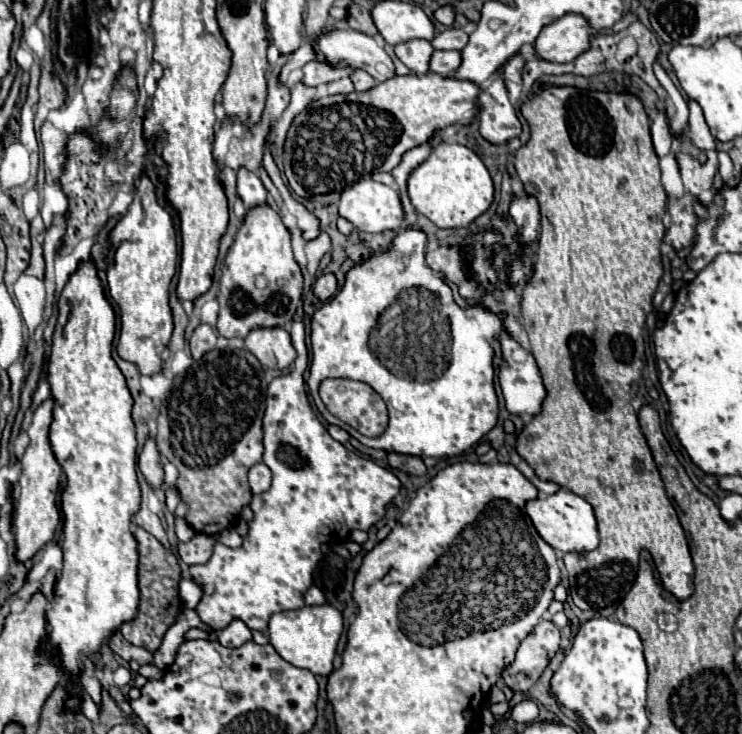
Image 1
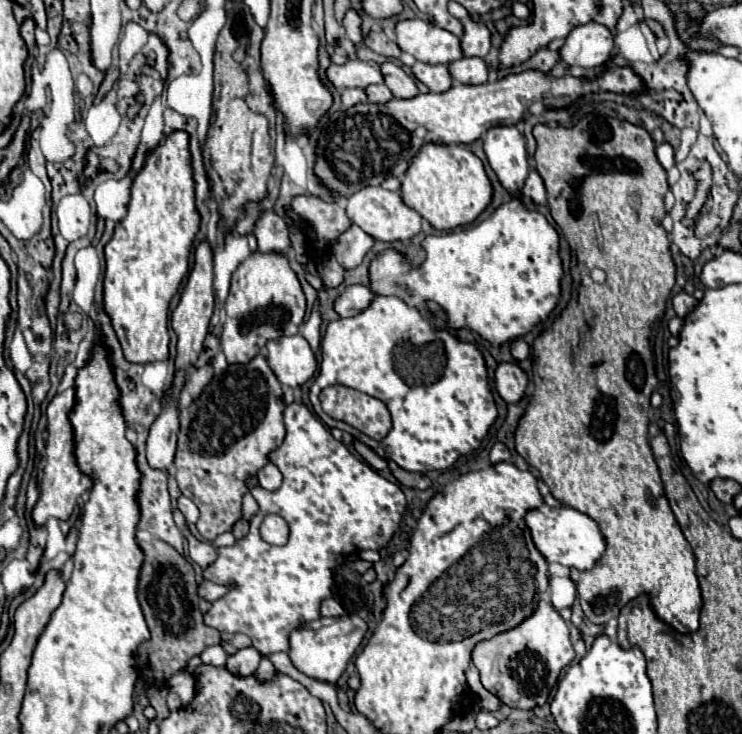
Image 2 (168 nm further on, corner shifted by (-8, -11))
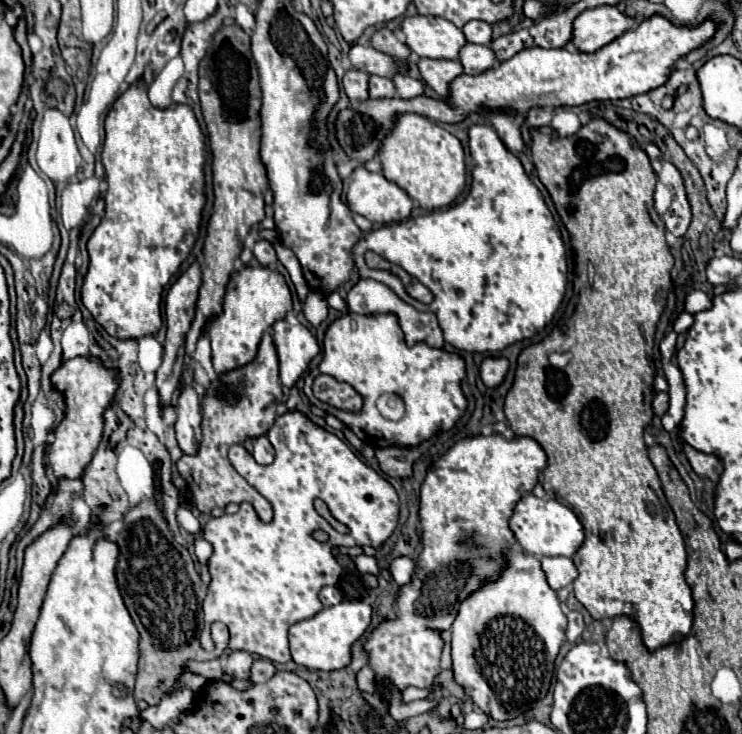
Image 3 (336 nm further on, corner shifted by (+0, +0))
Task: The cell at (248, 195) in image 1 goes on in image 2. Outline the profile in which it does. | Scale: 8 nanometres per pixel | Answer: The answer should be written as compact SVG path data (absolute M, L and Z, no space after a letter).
M274 211L262 213L262 217L256 223L254 231L258 239L258 251L260 253L280 253L284 257L290 255L290 237L288 227L282 217L278 217Z

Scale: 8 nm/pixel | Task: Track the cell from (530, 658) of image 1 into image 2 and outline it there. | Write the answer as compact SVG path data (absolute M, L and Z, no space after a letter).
M544 599L538 601L534 615L526 617L510 631L502 631L492 639L476 643L472 649L472 665L480 673L486 691L494 693L504 705L530 711L542 707L554 689L560 671L574 659L570 631L560 613Z

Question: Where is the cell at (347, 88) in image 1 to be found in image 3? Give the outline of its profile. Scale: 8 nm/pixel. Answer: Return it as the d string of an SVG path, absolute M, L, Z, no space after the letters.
M348 70L342 78L342 86L350 100L366 100L368 98L368 74L362 70Z

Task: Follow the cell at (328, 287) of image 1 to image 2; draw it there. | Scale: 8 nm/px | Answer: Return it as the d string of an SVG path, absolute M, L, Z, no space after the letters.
M352 285L348 287L338 299L336 299L336 313L340 317L354 317L358 313L362 313L368 305L370 299L374 299L374 293L370 291L370 287L364 285Z

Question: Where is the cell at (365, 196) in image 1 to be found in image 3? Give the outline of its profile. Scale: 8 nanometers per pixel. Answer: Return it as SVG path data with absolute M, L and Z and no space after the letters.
M364 166L356 168L350 174L350 178L344 180L342 202L350 208L350 212L360 214L360 216L364 216L364 218L368 218L370 222L376 222L376 224L402 222L402 220L408 220L410 212L412 212L412 200L402 188L398 188L392 182L388 182L382 174L368 172Z

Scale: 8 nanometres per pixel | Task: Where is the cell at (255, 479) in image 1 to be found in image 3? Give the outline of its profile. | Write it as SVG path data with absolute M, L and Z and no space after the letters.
M260 436L260 438L254 440L254 452L252 452L252 456L262 466L268 466L268 464L274 462L274 448L268 442L266 436Z

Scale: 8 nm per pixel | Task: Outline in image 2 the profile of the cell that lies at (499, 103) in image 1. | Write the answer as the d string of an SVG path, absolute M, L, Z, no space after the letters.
M492 127L484 139L484 153L492 171L496 173L500 185L510 193L510 201L504 201L496 211L478 225L468 229L456 229L442 235L428 235L422 241L426 259L414 267L404 253L398 249L386 249L378 253L369 268L370 287L377 295L396 296L410 307L417 308L433 324L434 314L427 307L428 301L434 301L446 311L446 323L450 329L472 329L482 339L490 341L494 347L514 341L530 333L538 323L546 321L554 311L560 299L560 281L564 275L560 259L560 237L548 219L528 205L526 199L518 197L524 179L528 175L526 161L526 141L516 127Z

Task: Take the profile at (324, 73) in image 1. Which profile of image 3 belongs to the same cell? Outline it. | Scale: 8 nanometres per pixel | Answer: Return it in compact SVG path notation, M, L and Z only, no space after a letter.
M352 44L348 58L352 62L354 70L362 70L366 74L376 74L384 78L392 78L394 72L406 72L402 62L394 62L388 54L378 52L372 46L362 46L362 44Z

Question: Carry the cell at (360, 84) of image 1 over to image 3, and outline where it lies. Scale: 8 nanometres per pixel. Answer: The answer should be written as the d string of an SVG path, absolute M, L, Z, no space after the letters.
M370 76L370 98L392 98L396 96L396 88L390 78L380 78L380 76Z

